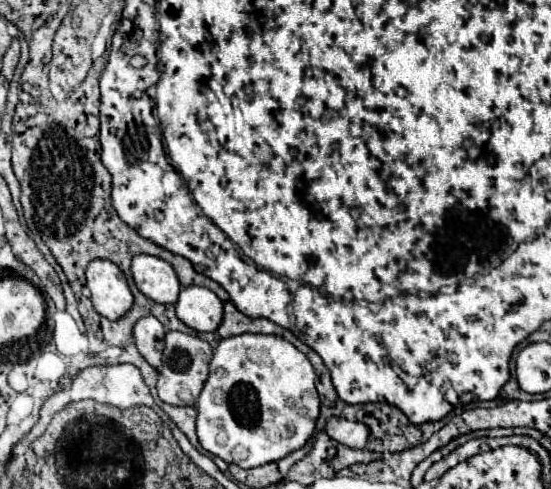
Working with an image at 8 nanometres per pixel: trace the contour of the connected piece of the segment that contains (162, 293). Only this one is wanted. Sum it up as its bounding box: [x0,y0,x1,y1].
[131,255,181,303]

